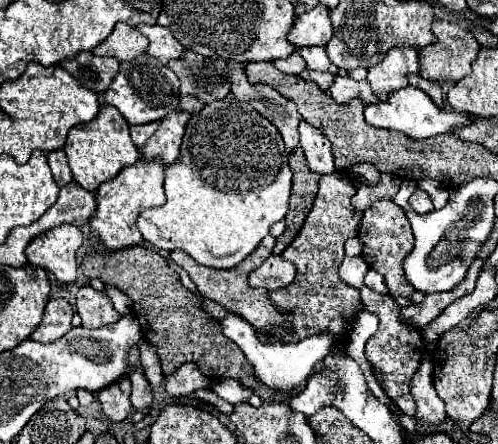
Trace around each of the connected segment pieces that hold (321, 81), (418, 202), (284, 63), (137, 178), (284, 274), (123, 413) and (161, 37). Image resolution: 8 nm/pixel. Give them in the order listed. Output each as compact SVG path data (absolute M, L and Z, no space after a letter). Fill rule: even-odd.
M305 70L305 72L301 74L301 78L307 78L307 80L319 84L321 90L327 90L327 88L333 84L333 80L335 80L333 74L327 74L327 72L313 72L313 70Z
M419 188L411 194L409 204L411 204L411 208L413 208L415 212L419 212L419 214L427 214L427 212L433 210L433 204L429 202L429 194L423 192L423 190L419 190Z
M293 52L291 56L287 58L281 58L281 60L275 60L273 62L277 70L285 72L285 74L301 74L305 70L305 64L303 64L303 58L299 56L299 52Z
M161 160L153 162L135 162L133 166L123 168L113 180L107 180L99 186L97 190L97 210L91 216L91 234L105 246L109 252L117 252L129 246L137 246L143 242L141 232L135 226L135 218L153 206L161 206L165 202L165 192L163 192L163 164Z
M269 256L259 268L249 274L251 288L277 290L291 284L295 278L295 266L281 256Z
M123 376L123 380L115 384L109 384L107 388L103 388L103 392L97 394L97 400L101 402L103 412L107 414L109 420L119 422L131 416L129 394L131 394L131 382L127 376Z
M139 24L137 30L147 36L149 40L149 48L147 48L147 54L157 58L161 64L167 64L169 60L177 58L183 54L183 46L173 38L173 34L163 28L163 26L145 26L145 24Z

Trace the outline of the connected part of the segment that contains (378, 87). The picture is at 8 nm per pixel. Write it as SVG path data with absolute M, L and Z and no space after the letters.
M411 46L391 48L387 56L369 70L367 80L371 82L371 88L375 96L383 102L389 98L393 90L407 86L407 76L419 72L419 56L417 50Z

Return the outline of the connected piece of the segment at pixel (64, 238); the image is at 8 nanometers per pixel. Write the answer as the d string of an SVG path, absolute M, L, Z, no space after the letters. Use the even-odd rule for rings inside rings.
M63 224L33 238L25 250L29 264L41 266L51 272L59 282L75 282L77 264L75 254L83 244L81 230L71 224Z

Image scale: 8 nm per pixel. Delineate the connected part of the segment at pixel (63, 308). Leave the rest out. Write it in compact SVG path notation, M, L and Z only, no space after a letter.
M63 298L49 300L43 312L43 320L39 328L35 328L31 338L39 342L51 342L51 340L61 338L71 328L71 316L73 316L73 308L67 300Z

